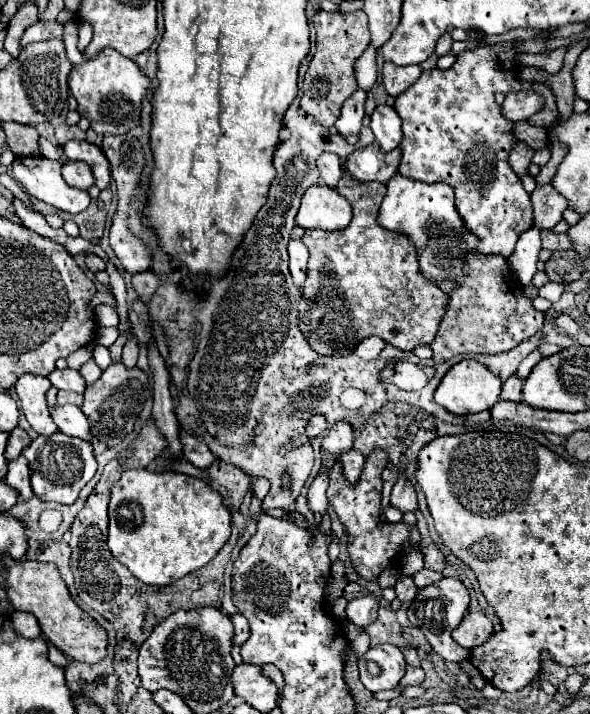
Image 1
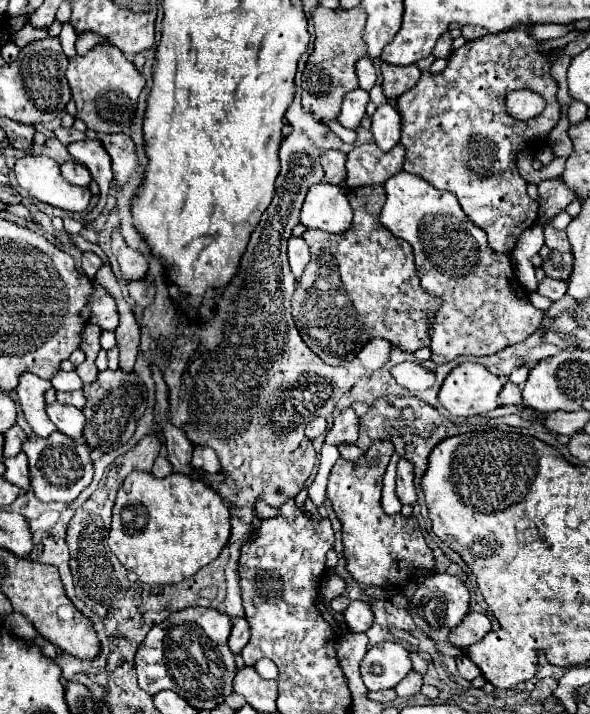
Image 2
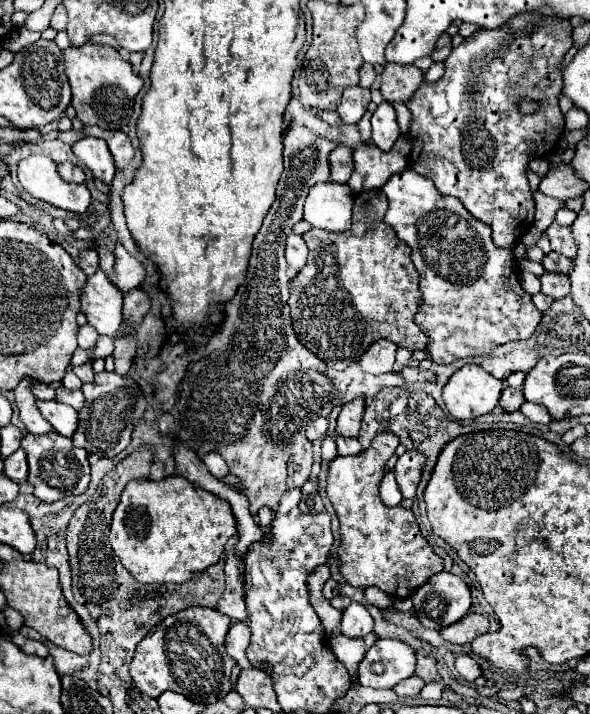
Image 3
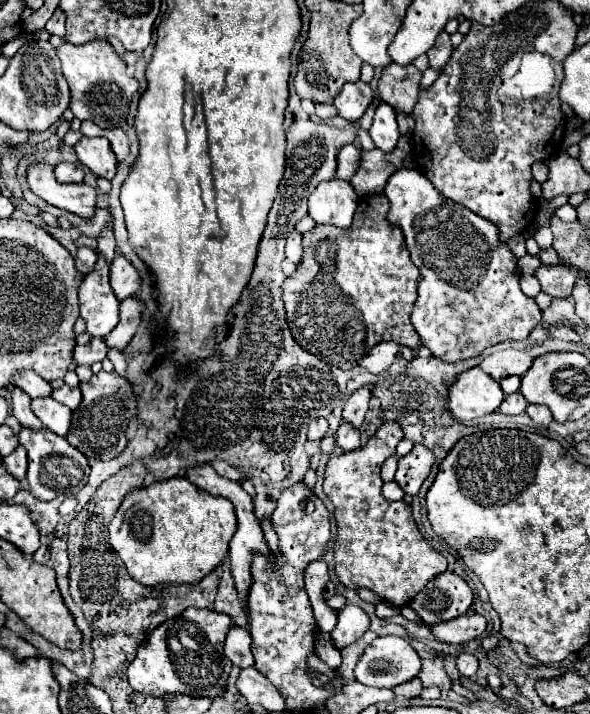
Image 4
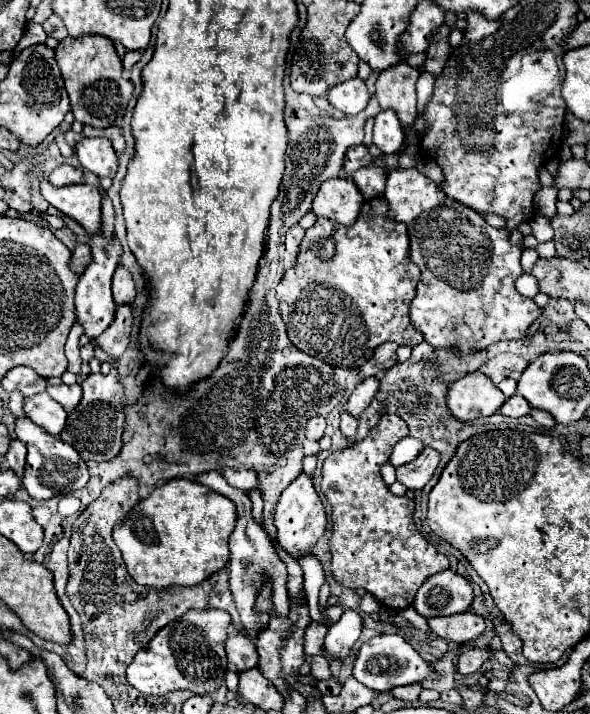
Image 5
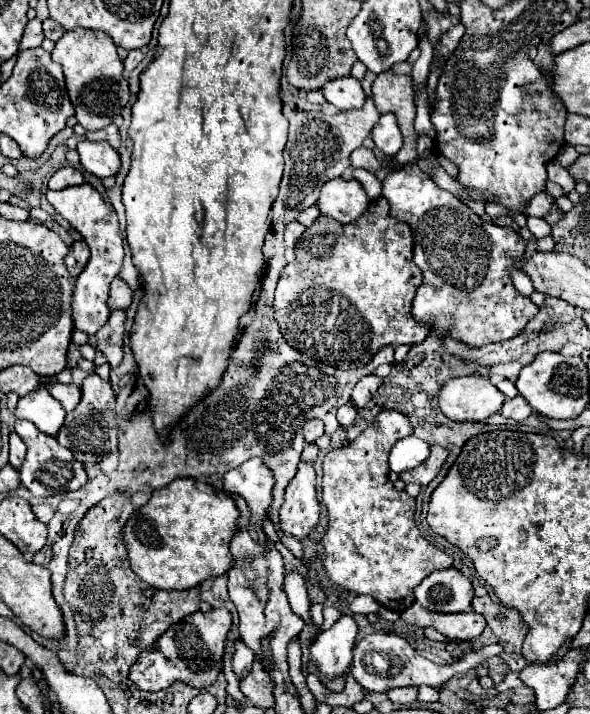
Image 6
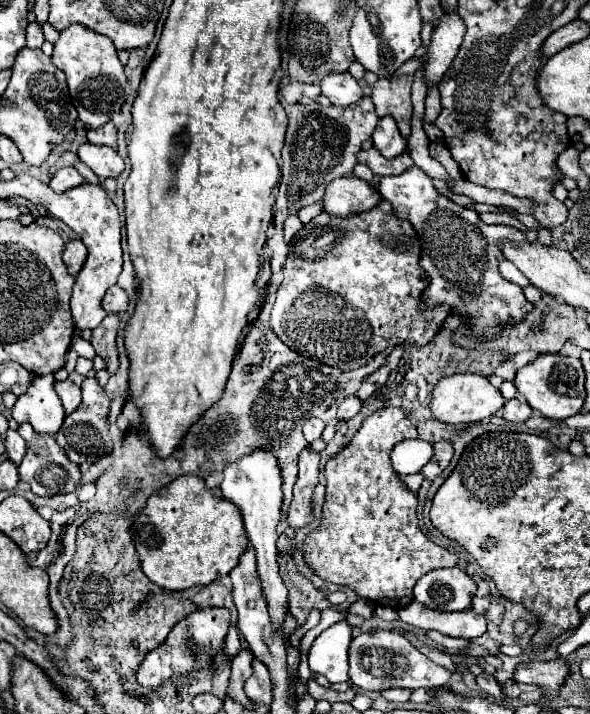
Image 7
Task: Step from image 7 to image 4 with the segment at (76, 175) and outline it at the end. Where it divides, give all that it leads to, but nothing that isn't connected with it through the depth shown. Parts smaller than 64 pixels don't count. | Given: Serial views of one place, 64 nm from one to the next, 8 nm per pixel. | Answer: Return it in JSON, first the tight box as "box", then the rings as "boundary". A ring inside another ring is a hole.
{"box":[54,162,84,182],"boundary":[[[70,162],[58,164],[54,168],[54,172],[56,172],[56,178],[60,182],[82,182],[82,178],[84,178],[84,170],[76,164],[70,164]]]}

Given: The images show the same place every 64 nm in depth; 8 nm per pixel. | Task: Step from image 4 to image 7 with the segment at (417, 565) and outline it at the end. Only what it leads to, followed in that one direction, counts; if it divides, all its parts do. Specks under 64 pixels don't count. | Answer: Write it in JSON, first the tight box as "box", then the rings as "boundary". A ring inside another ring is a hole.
{"box":[302,408,454,610],"boundary":[[[382,408],[366,418],[348,446],[326,462],[326,502],[322,508],[322,524],[316,532],[306,536],[302,546],[306,562],[322,580],[348,586],[360,598],[394,610],[400,610],[412,602],[412,588],[424,574],[454,566],[454,554],[442,546],[436,546],[420,532],[416,520],[416,496],[404,486],[404,482],[398,480],[396,472],[392,470],[390,452],[394,444],[410,436],[416,436],[416,428],[400,408]]]}

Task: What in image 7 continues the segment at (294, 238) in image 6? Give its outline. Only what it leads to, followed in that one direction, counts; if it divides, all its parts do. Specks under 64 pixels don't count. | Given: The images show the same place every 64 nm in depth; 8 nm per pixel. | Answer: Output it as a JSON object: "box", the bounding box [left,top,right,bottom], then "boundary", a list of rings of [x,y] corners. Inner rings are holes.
{"box":[284,216,302,242],"boundary":[[[290,216],[290,218],[284,222],[284,238],[286,238],[286,242],[290,242],[300,228],[302,228],[300,218],[298,218],[298,216]]]}

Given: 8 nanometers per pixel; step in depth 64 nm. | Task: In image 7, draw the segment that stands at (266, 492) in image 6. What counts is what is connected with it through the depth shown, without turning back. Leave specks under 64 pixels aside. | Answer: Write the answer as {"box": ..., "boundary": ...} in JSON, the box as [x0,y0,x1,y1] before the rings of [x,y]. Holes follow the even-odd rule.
{"box":[220,450,288,628],"boundary":[[[256,450],[250,456],[244,456],[242,460],[224,468],[224,480],[220,484],[222,494],[238,506],[238,510],[244,518],[244,528],[248,532],[248,540],[256,550],[258,576],[262,580],[262,588],[270,602],[270,616],[272,616],[274,628],[280,628],[284,612],[288,608],[288,590],[286,590],[282,578],[278,576],[278,564],[276,564],[276,554],[278,554],[276,526],[280,520],[280,504],[282,504],[280,484],[282,484],[282,480],[280,480],[280,468],[276,468],[276,458],[262,450]]]}

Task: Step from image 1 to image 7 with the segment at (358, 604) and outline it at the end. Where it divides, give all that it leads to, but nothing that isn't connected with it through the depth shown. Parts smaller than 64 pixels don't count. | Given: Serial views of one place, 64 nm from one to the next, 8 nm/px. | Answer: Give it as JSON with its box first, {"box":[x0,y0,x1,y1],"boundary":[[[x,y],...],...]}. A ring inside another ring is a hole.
{"box":[308,620,352,682],"boundary":[[[340,620],[324,630],[312,644],[308,664],[312,674],[322,674],[328,682],[348,680],[348,648],[352,642],[352,626]]]}

